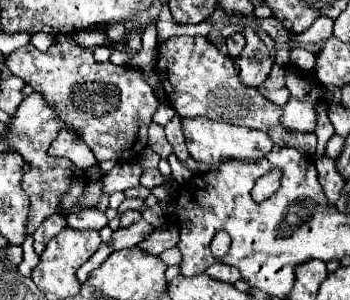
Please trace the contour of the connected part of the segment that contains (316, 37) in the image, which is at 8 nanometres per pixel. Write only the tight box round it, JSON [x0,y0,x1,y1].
[290,16,332,48]

